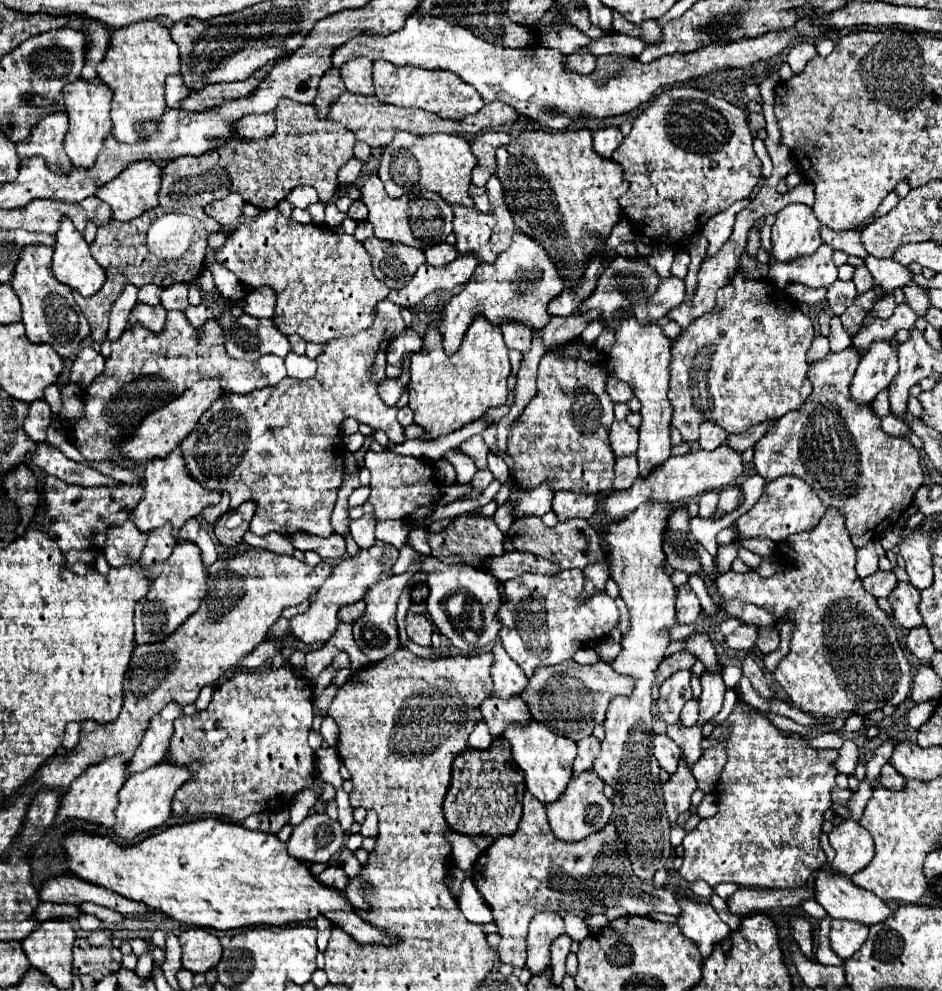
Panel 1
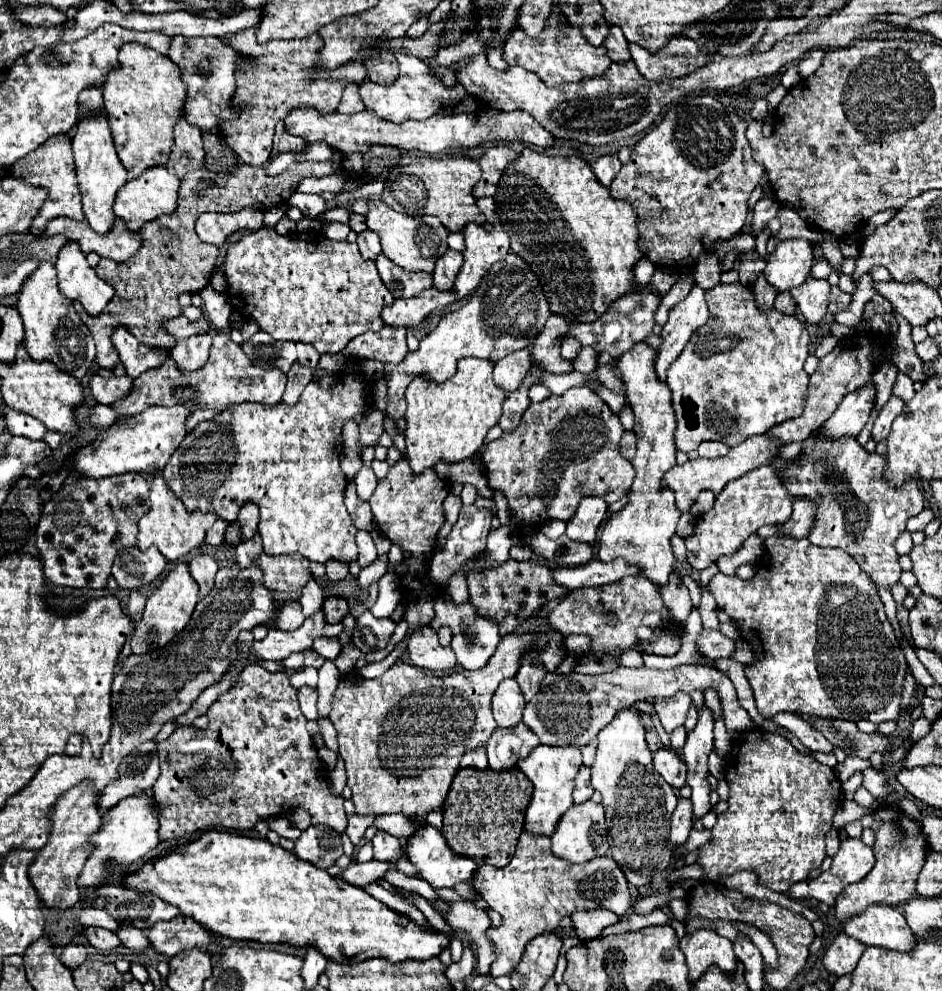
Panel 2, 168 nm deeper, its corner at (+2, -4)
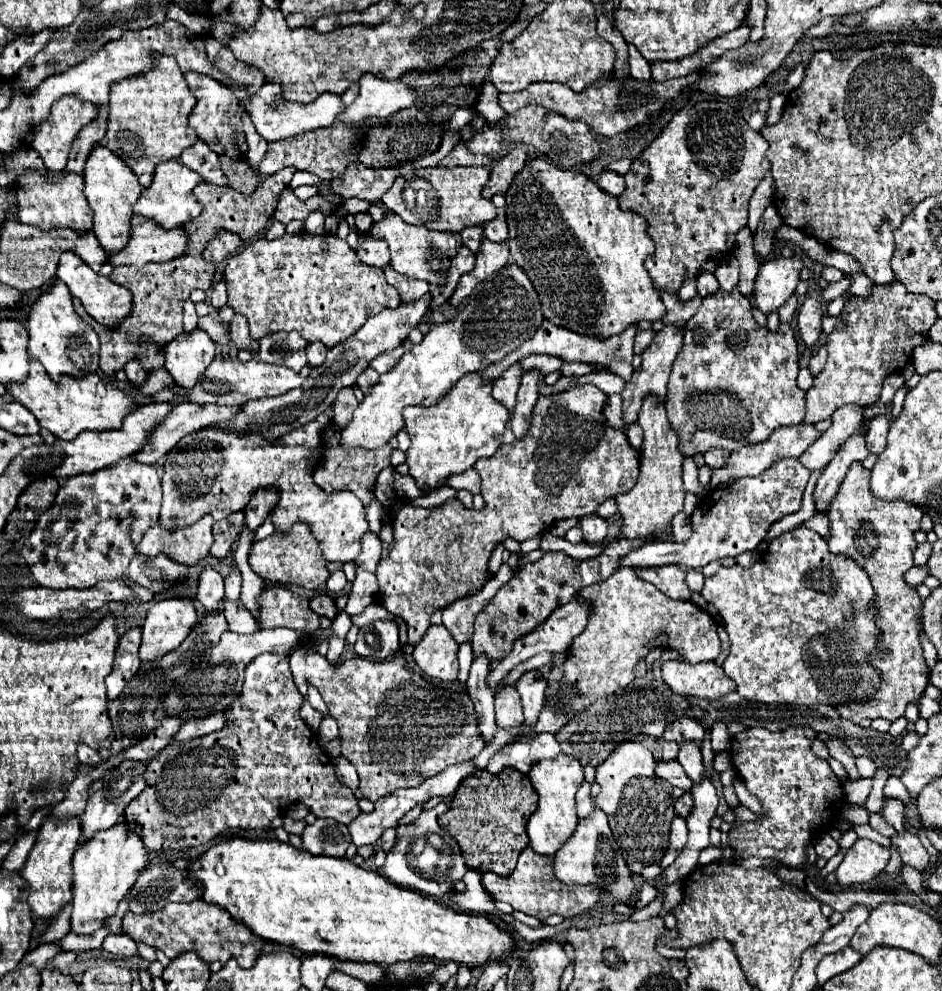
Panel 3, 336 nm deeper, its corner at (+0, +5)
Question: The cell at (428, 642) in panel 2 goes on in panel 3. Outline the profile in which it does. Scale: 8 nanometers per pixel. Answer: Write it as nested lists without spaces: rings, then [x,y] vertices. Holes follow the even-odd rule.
[[[430,625],[412,657],[426,675],[440,681],[454,681],[458,675],[458,643],[444,625]]]

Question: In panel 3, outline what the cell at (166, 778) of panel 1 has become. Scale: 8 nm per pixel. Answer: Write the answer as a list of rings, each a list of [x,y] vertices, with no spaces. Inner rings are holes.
[[[126,821],[112,825],[112,829],[98,831],[96,837],[82,841],[72,857],[74,867],[74,899],[72,899],[72,931],[94,933],[102,921],[116,913],[118,903],[138,877],[138,871],[148,863],[148,849],[140,841],[140,827],[126,829]]]

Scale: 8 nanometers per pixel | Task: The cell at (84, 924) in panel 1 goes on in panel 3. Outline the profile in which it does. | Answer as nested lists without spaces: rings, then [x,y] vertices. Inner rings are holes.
[[[124,933],[120,935],[106,935],[104,943],[102,943],[102,949],[114,953],[114,955],[122,955],[122,957],[132,957],[132,955],[138,955],[136,951],[136,943],[130,939],[130,937],[124,937]]]

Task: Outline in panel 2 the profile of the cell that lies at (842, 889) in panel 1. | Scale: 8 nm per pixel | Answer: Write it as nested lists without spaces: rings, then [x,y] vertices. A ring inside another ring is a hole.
[[[882,904],[868,906],[862,914],[850,918],[844,932],[866,946],[880,946],[898,952],[910,952],[916,946],[914,932],[902,912]]]

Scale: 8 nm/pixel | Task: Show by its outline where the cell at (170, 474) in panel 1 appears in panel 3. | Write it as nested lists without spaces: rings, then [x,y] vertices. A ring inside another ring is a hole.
[[[212,515],[202,517],[194,525],[188,525],[188,529],[164,529],[160,523],[152,525],[140,545],[138,553],[146,557],[154,557],[158,553],[168,555],[170,559],[182,563],[182,565],[194,565],[198,563],[212,545]]]

